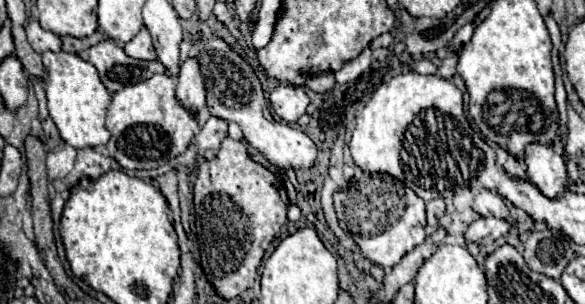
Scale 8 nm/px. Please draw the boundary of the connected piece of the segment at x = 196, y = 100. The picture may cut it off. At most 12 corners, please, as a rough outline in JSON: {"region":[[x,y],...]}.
{"region":[[188,58],[178,72],[176,98],[200,112],[204,80],[198,58]]}

